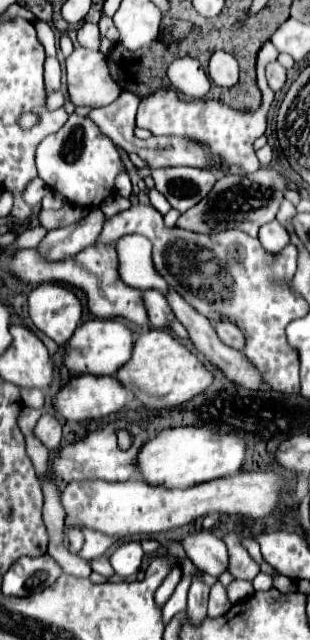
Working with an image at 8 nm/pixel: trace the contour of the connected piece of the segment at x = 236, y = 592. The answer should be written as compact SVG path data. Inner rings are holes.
M233 580L227 586L227 596L229 596L229 602L231 604L237 604L243 598L253 596L253 586L251 586L251 582L245 582L245 580Z

